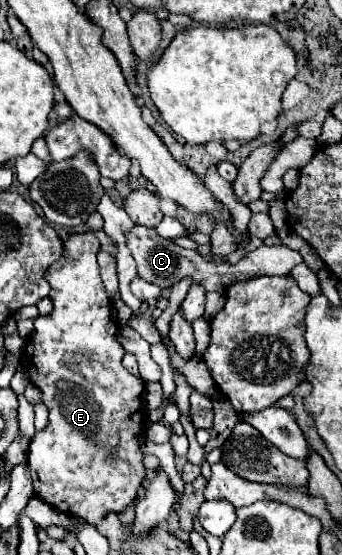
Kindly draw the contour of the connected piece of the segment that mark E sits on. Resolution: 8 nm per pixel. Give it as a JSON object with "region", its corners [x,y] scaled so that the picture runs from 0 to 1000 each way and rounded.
{"region":[[[266,418],[208,422],[184,447],[184,461],[132,490],[132,505],[149,515],[143,537],[155,541],[155,562],[102,577],[102,598],[79,613],[61,641],[61,656],[91,688],[120,703],[120,724],[143,735],[137,768],[91,789],[79,836],[108,897],[190,926],[289,944],[319,923],[360,923],[401,897],[401,883],[430,858],[412,814],[412,789],[430,771],[412,717],[424,692],[354,659],[365,627],[342,613],[348,587],[330,577],[330,548],[301,519],[278,468],[289,454],[284,425]]]}

